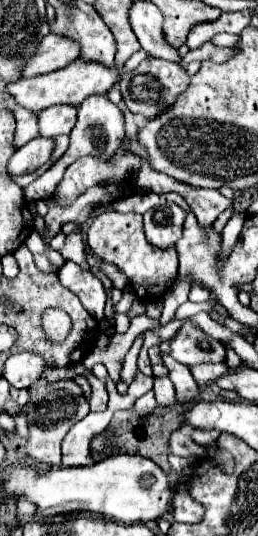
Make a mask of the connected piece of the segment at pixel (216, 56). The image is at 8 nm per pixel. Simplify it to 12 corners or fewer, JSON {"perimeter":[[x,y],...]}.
{"perimeter":[[212,42],[188,52],[180,66],[190,62],[222,64],[238,54],[236,48],[216,46]]}

